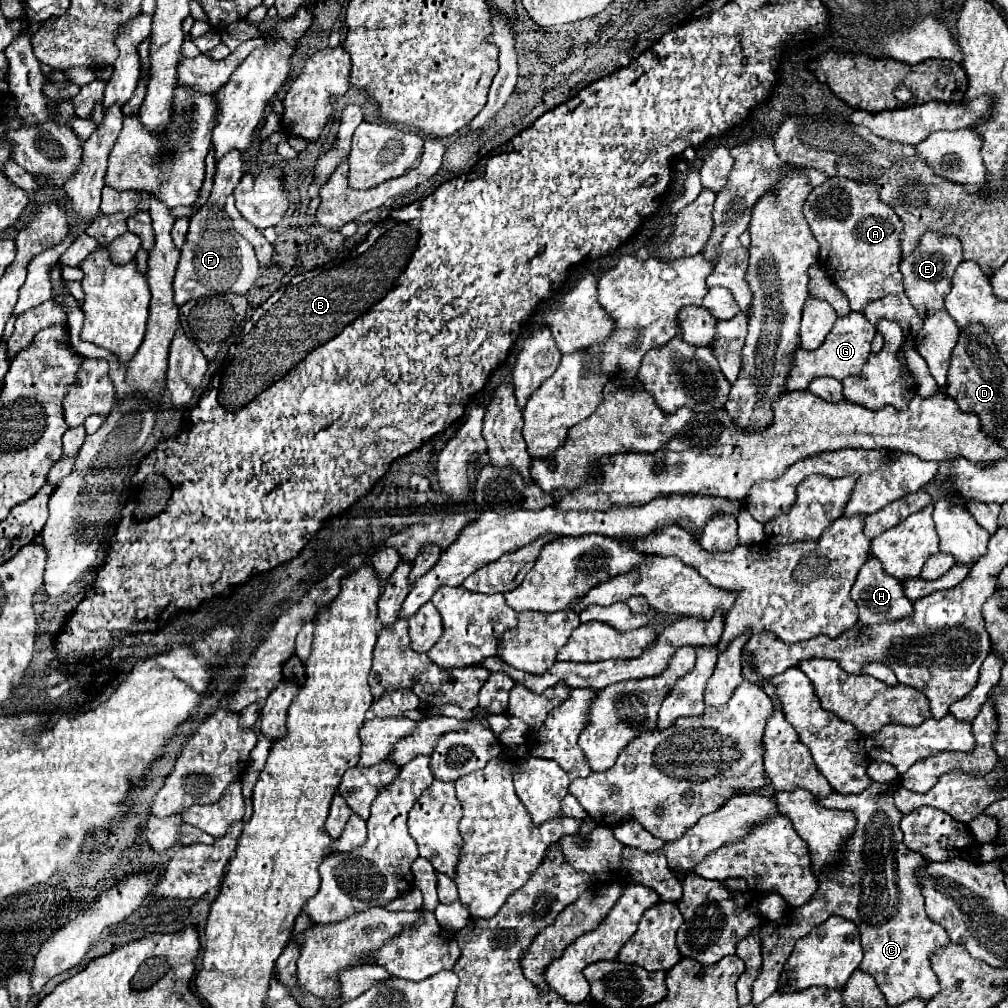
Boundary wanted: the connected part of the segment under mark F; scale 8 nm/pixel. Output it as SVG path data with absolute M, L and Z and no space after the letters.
M229 152L217 164L215 184L207 202L191 216L191 226L187 232L187 240L181 248L181 258L177 264L177 274L173 280L175 304L187 304L189 300L197 300L209 294L245 294L259 276L259 262L255 258L253 246L235 232L231 218L227 216L223 204L227 196L233 194L235 186L243 178L243 166L239 152Z

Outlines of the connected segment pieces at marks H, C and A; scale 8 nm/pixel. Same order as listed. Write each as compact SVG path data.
M869 558L859 570L857 582L851 588L851 598L857 602L859 622L867 626L875 626L879 624L879 620L903 620L909 618L913 612L913 604L905 598L901 582L893 576L887 576L887 572L883 572L883 566L875 558Z
M873 782L859 794L845 796L833 792L827 798L819 798L825 808L851 810L857 816L857 828L843 848L841 862L819 878L815 898L805 906L787 910L781 920L765 922L759 928L763 966L751 986L753 1004L761 1004L777 990L783 964L795 942L807 936L811 928L825 922L831 914L839 914L857 924L865 952L859 968L875 976L889 1006L899 1006L913 998L927 1002L939 994L939 980L931 968L931 952L945 948L949 944L949 936L925 914L923 892L915 872L927 868L931 860L911 852L903 844L903 832L899 828L903 814L895 808L895 786L899 786L899 782Z
M827 178L825 184L811 190L803 214L819 242L819 266L849 298L849 306L855 312L863 312L869 302L883 296L903 292L903 276L899 272L899 234L903 224L893 208L879 200L873 184Z

